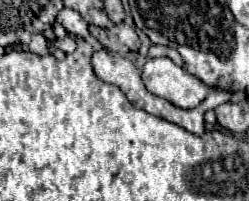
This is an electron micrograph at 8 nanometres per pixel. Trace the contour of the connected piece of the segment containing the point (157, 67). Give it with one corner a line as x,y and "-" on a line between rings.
170,58
146,60
142,80
152,94
174,102
178,108
196,108
210,92
202,80
176,66

